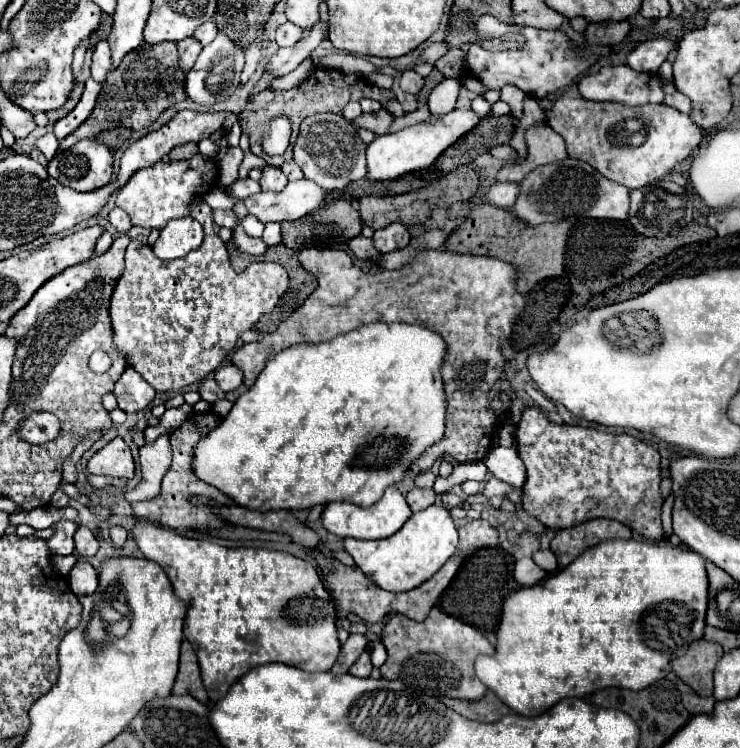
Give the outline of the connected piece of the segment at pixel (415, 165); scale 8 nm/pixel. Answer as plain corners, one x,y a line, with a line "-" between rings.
464,107
464,109
454,109
438,119
430,117
428,121
416,123
396,133
378,135
366,149
366,159
368,159
366,177
372,181
394,181
406,173
428,169
452,143
456,143
464,133
468,133
478,121
480,121
478,115
472,109

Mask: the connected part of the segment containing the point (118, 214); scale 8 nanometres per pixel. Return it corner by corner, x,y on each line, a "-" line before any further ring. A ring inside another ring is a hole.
114,207
114,209
110,211
108,221
116,227
116,231
118,231
118,233
126,233
126,231
132,227
128,213
124,213
124,209
120,209
120,207

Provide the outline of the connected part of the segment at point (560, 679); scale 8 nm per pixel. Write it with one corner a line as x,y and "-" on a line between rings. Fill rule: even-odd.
610,539
602,541
600,545
588,547
576,561
572,561
568,567
564,567
558,573
552,573
544,581
540,581
534,587
522,587
516,593
512,593
504,605
502,605
502,619
496,631
496,653
492,657
480,655
476,659
476,675
480,681
496,693
496,697
506,703
510,709
514,709
518,715
534,717
556,705
560,699
566,697
586,697
598,689
606,687
626,687
632,691
640,691
660,679
664,679
670,673
670,661
674,657
680,657
686,653
688,645
692,641
702,639
704,627
706,627
706,609
708,609
708,575
706,575
706,559
700,557
694,551
680,549
669,543
653,543
647,540
636,539

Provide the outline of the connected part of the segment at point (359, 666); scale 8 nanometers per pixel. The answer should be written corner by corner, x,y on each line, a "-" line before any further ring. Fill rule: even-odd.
364,651
364,653
360,655
360,659
350,667
350,673
356,675
356,677
370,677
370,671
372,671
370,655

